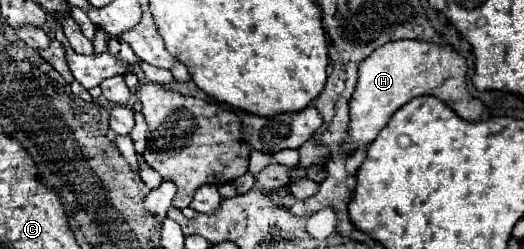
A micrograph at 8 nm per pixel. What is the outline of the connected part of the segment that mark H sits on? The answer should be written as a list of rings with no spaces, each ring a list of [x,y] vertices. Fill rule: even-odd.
[[[399,39],[377,47],[361,65],[357,89],[351,97],[351,123],[347,151],[355,151],[363,143],[371,143],[377,133],[389,123],[393,113],[407,101],[419,95],[433,95],[449,103],[459,117],[477,121],[485,109],[483,101],[471,97],[467,91],[467,61],[451,45],[437,45],[431,41]]]

